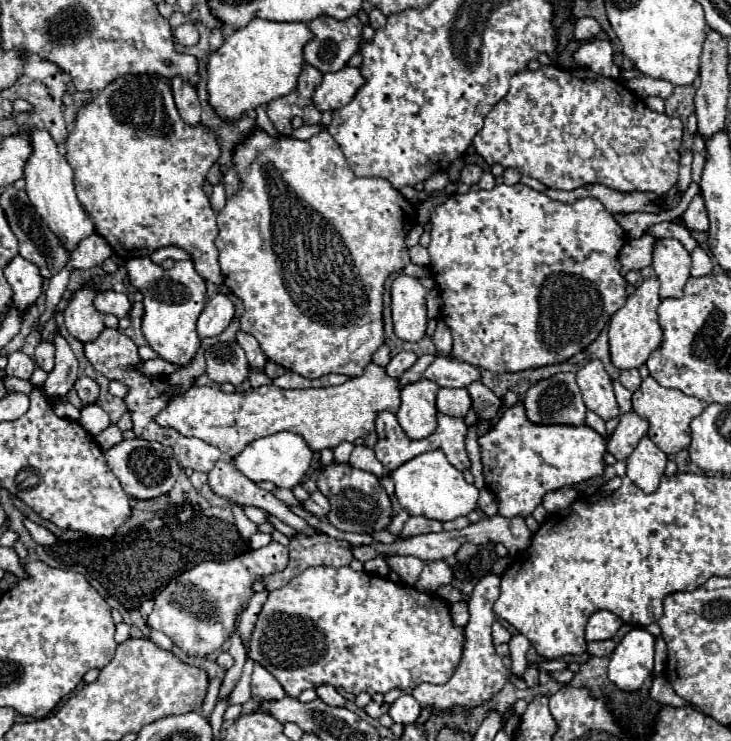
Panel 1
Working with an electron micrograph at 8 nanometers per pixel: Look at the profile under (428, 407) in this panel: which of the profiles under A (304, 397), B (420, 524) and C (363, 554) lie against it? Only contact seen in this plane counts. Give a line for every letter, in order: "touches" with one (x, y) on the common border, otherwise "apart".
A: touches (400, 399)
B: apart
C: apart

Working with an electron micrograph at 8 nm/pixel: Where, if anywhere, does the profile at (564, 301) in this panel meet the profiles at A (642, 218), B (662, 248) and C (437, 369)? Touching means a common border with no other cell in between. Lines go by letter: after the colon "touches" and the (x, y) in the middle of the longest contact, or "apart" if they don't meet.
A: touches (621, 226)
B: apart
C: touches (464, 362)

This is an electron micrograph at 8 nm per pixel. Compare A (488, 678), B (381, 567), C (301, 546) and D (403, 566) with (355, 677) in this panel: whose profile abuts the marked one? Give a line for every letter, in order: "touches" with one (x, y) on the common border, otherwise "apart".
A: touches (454, 671)
B: touches (374, 575)
C: touches (307, 568)
D: touches (406, 583)

